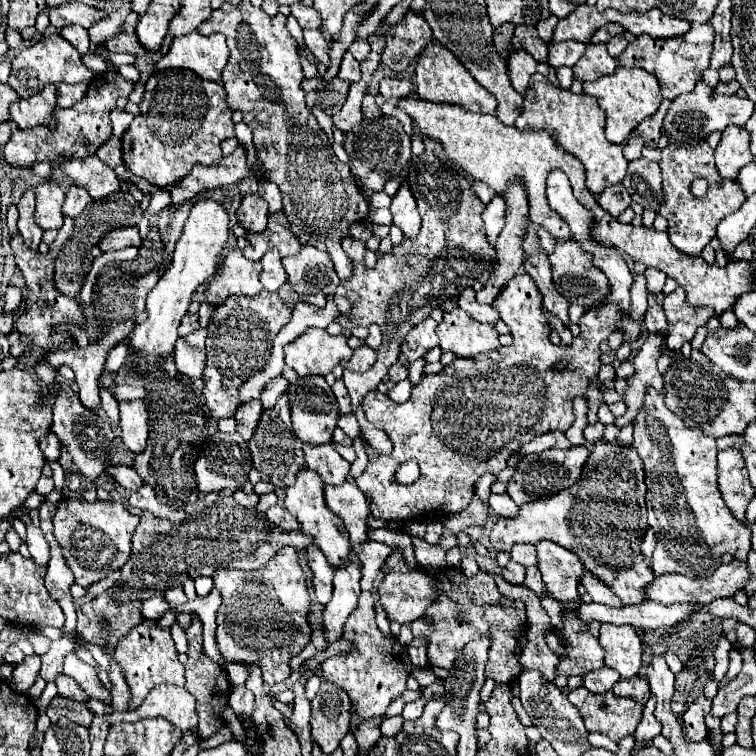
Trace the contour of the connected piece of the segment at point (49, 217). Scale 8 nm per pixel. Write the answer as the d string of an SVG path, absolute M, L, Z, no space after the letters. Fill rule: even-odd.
M46 180L44 184L36 186L36 214L34 214L36 224L44 230L62 228L64 200L66 200L66 194L56 182Z

